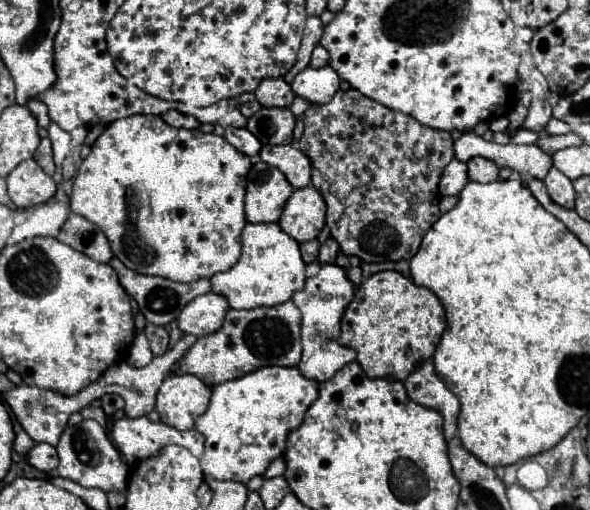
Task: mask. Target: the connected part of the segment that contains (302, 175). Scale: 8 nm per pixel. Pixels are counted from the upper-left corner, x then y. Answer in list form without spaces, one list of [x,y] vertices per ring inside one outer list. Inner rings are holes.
[[[263,146],[259,152],[261,160],[279,168],[293,188],[311,184],[311,160],[295,146]]]

